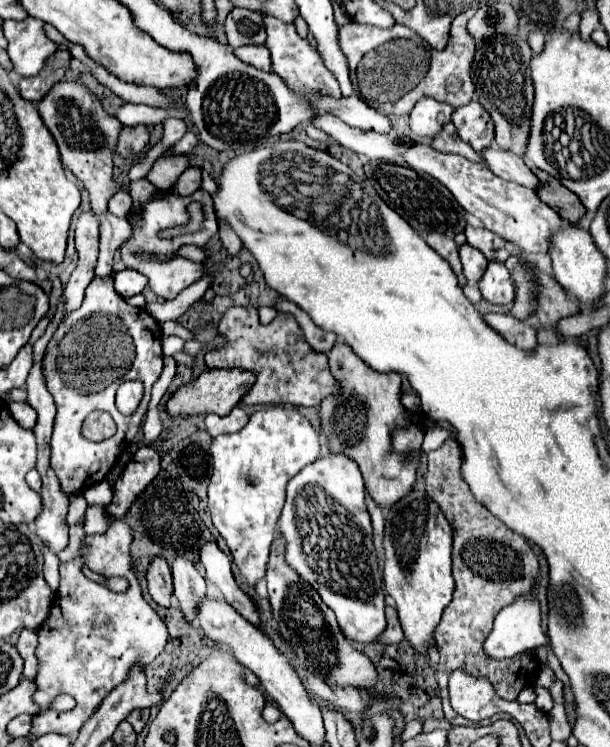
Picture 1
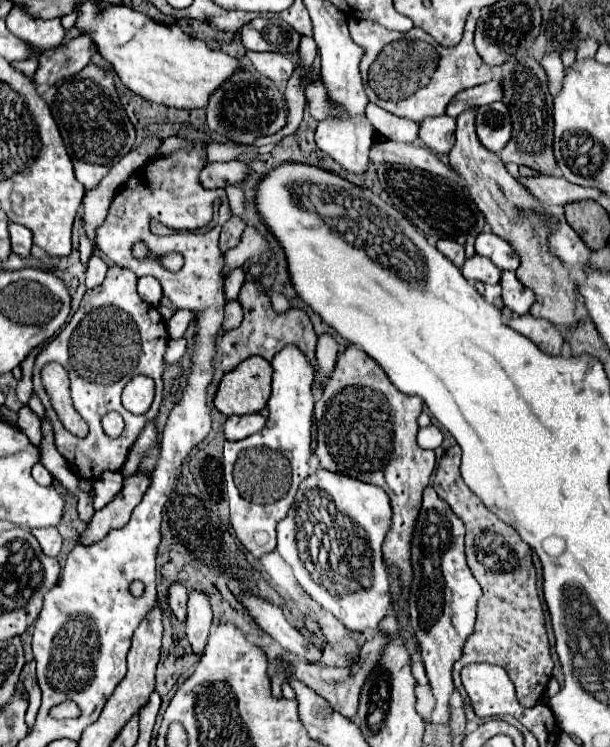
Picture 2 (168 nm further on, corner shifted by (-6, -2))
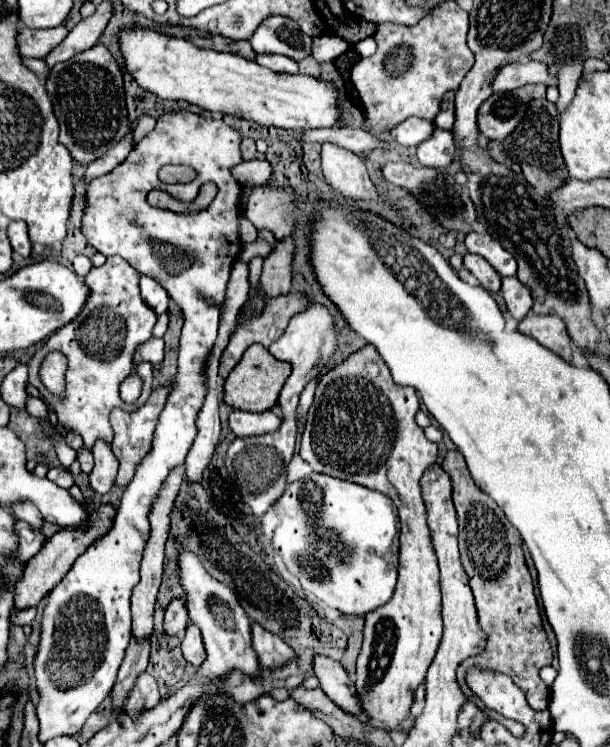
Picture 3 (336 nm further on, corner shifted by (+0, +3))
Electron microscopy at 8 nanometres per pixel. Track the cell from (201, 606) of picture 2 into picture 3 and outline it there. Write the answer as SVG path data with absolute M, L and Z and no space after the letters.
M190 623L186 629L184 641L182 641L182 653L184 653L184 659L194 667L200 667L204 663L204 643L200 637L200 629L196 629L194 623Z

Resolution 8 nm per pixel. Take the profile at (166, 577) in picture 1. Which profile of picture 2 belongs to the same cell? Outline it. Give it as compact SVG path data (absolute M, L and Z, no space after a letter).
M172 582L170 590L168 590L168 606L172 608L174 616L180 622L184 622L184 618L186 618L186 600L188 600L188 590L182 588L178 582Z

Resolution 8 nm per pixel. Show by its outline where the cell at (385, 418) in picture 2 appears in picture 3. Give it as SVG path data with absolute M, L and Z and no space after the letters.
M368 345L346 361L330 369L324 377L320 377L314 403L308 411L308 423L302 435L300 457L316 471L336 479L352 481L358 485L376 489L388 495L398 507L400 515L400 567L398 567L398 583L392 599L366 615L364 627L364 645L356 665L356 689L362 701L362 709L378 727L386 727L394 731L402 725L404 717L410 713L414 691L424 681L426 671L436 655L442 637L442 617L440 617L440 575L436 551L432 549L432 537L426 523L426 507L422 501L420 477L422 473L436 461L438 445L428 441L424 429L416 425L414 417L420 409L420 401L416 389L400 387L392 381L390 369L374 349Z

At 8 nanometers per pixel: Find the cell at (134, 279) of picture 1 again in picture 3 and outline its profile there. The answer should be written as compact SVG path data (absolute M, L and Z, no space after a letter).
M142 277L142 279L140 279L140 291L142 291L144 303L146 303L148 307L152 307L158 315L162 315L162 313L168 311L168 301L170 301L170 297L168 297L166 289L164 289L158 281L154 281L152 277Z

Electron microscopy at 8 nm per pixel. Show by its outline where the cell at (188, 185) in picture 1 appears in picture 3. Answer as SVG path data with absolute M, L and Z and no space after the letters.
M244 161L232 169L234 177L244 183L246 187L256 187L264 185L272 177L272 165L268 161Z

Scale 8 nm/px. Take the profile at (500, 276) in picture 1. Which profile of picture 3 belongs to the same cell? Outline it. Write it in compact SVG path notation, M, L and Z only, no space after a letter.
M516 277L502 279L502 295L504 295L504 301L506 301L510 315L516 321L522 321L522 317L526 317L528 311L532 309L530 291L524 289L524 285Z

